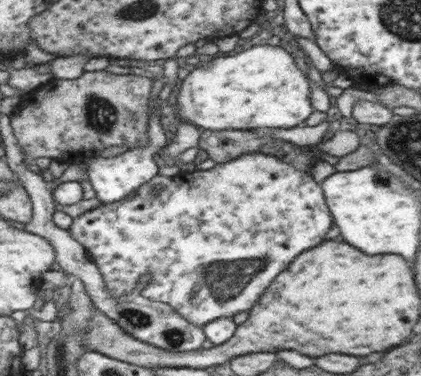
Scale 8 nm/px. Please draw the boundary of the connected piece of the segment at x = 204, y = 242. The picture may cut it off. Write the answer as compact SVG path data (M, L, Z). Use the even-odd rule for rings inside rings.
M252 152L250 154L242 154L239 158L234 158L228 162L216 163L208 170L179 172L174 176L158 175L157 177L152 177L150 181L140 185L140 188L136 189L128 197L113 203L102 203L98 207L89 209L72 218L67 230L70 233L70 237L84 247L86 255L91 259L90 262L98 268L102 280L106 282L106 290L108 290L110 296L119 298L124 296L124 294L130 293L137 284L139 276L147 272L150 278L140 290L140 296L144 296L148 300L154 300L154 302L170 305L170 308L174 312L178 312L190 325L198 327L206 325L208 322L216 321L218 318L238 318L238 314L246 314L246 311L249 311L258 302L258 296L274 280L274 276L278 272L286 270L294 262L298 252L308 250L312 246L318 246L322 242L324 234L332 226L332 220L333 218L330 218L329 209L325 203L324 192L320 192L320 186L316 186L312 182L310 174L296 169L296 167L286 163L286 161L275 159L275 156ZM156 185L160 185L160 192L154 195L154 186Z

